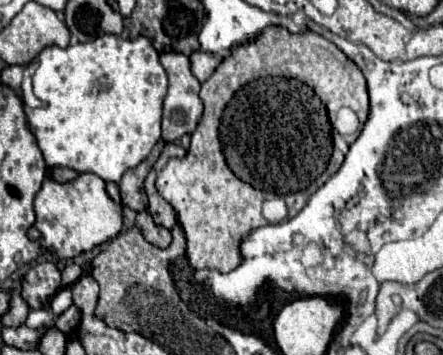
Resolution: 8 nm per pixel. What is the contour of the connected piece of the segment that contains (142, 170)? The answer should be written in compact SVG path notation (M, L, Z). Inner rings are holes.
M158 142L154 146L154 150L150 152L150 156L140 162L134 170L128 170L122 180L118 182L118 188L120 188L120 196L122 196L122 204L130 206L132 210L136 212L142 212L146 206L148 206L148 198L146 198L146 192L144 192L144 180L150 172L150 168L154 166L154 162L158 160L160 152L162 152L162 144L164 142Z

